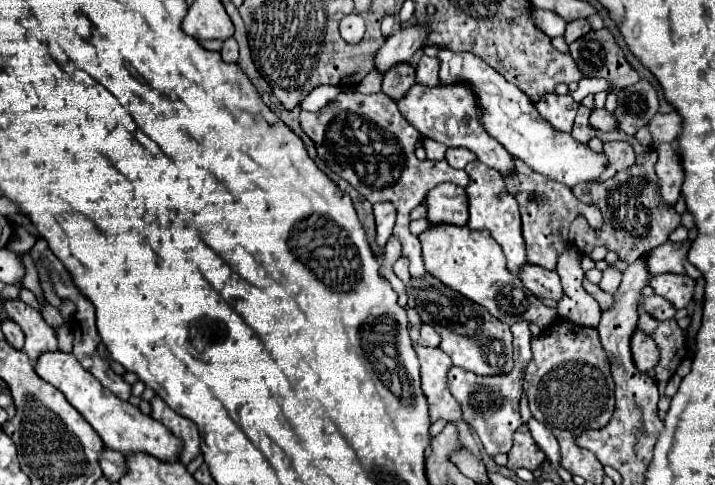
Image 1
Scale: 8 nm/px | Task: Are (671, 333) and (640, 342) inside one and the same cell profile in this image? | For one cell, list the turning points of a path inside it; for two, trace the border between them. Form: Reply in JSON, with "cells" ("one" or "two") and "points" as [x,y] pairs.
{"cells":"two","points":[[637,329],[650,336],[655,341],[656,347],[659,348],[659,363],[655,366],[655,369]]}

